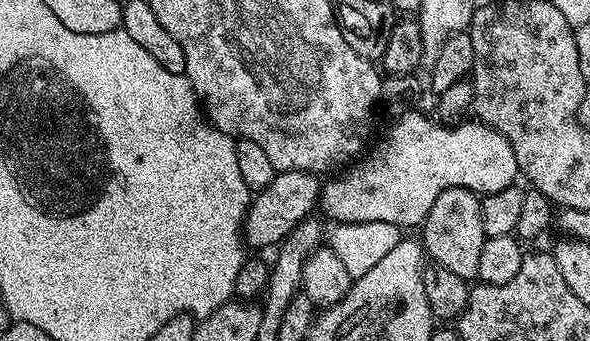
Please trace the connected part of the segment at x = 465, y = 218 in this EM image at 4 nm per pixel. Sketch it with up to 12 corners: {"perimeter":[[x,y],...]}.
{"perimeter":[[451,187],[420,226],[428,260],[477,277],[481,197]]}

